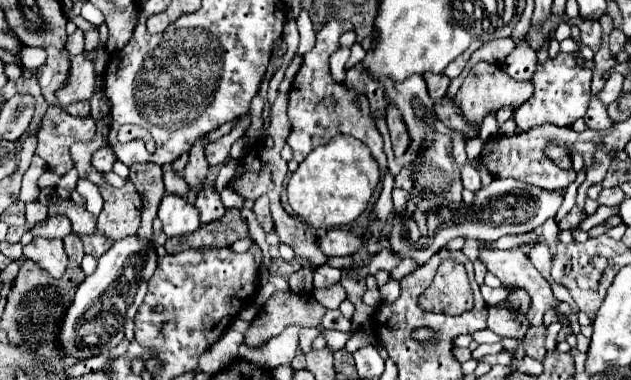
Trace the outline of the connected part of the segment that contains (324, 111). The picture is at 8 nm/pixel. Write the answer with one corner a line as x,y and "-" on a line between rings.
328,21
316,33
314,49
304,55
304,63
292,83
288,97
288,117
292,125
288,145
292,147
294,159
300,163
314,147
326,145
334,135
352,135
370,147
372,157
376,159
380,169
380,181
384,181
386,153
382,149
382,135
368,115
368,99
364,95
358,95
356,91
346,89
342,83
334,83
328,69
328,57
340,47
338,37
348,29
352,29
350,21

